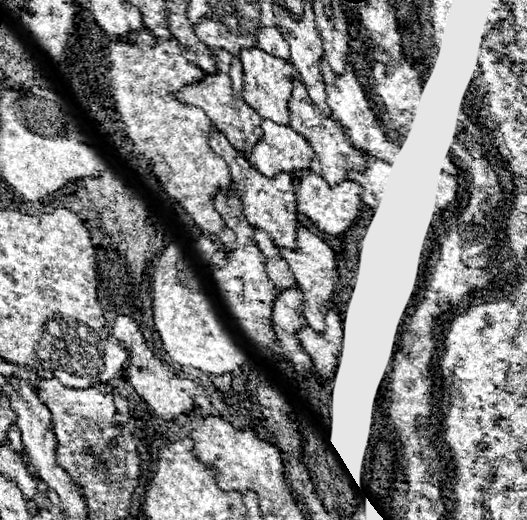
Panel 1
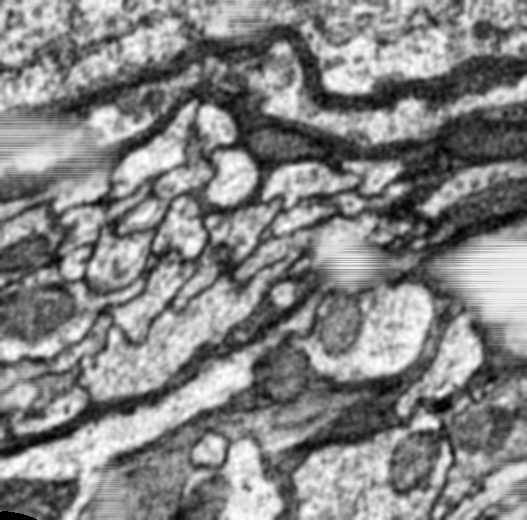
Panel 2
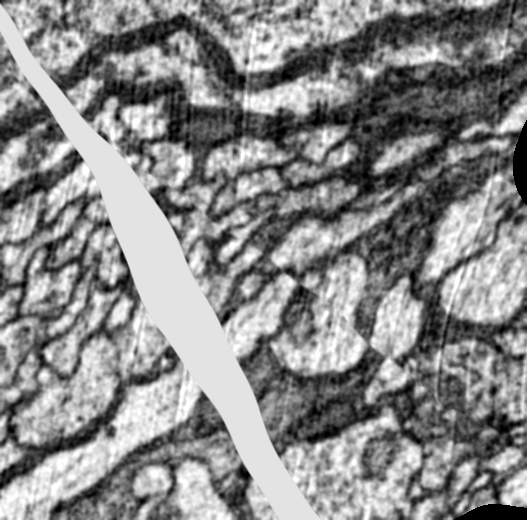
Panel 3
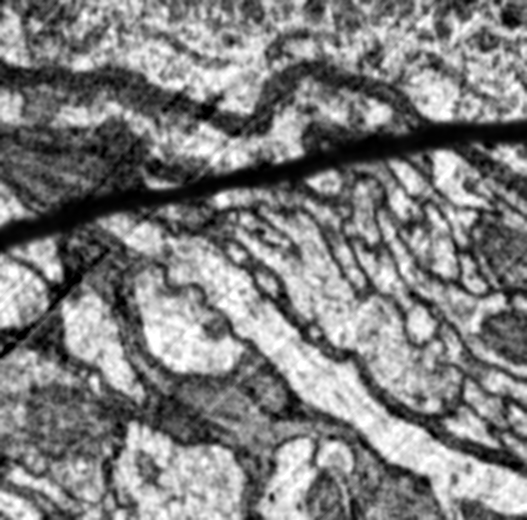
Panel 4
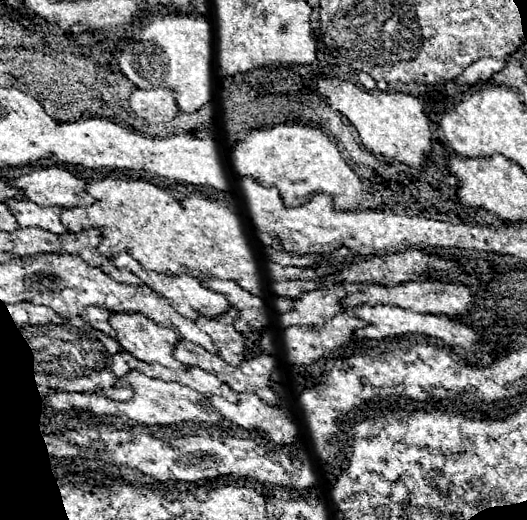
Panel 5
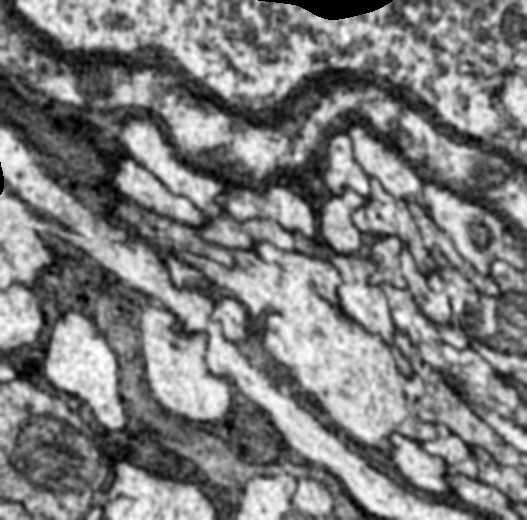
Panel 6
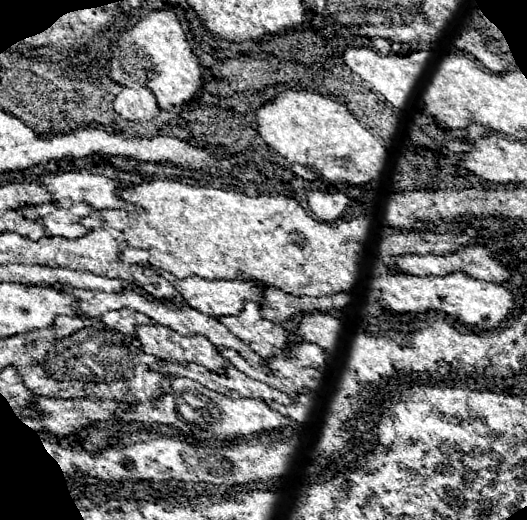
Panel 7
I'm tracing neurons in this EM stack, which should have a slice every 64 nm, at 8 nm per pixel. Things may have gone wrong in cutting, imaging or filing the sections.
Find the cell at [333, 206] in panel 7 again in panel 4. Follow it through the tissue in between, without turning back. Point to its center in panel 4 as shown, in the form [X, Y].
[267, 284]

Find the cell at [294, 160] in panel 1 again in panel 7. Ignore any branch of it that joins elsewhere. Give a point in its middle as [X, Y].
[267, 337]

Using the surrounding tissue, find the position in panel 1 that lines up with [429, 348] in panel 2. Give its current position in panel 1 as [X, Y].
[176, 364]

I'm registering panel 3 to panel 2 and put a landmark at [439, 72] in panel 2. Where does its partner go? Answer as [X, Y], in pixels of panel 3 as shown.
[351, 42]

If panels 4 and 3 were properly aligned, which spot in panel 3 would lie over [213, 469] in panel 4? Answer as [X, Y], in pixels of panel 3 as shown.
[308, 462]

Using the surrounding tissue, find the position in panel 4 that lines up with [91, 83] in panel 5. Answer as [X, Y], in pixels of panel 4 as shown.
[379, 500]

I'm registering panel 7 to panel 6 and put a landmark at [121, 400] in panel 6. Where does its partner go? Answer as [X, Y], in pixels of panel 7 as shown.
[356, 76]

